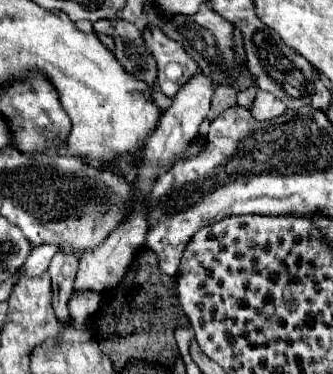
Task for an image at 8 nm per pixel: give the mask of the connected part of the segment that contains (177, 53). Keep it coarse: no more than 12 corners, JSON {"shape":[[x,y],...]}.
{"shape":[[157,27],[143,29],[167,97],[199,73],[199,65]]}

